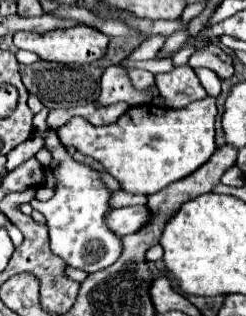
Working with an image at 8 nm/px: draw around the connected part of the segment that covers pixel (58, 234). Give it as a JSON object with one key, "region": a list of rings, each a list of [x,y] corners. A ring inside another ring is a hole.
{"region":[[[45,129],[39,131],[45,137],[45,147],[51,151],[53,159],[59,161],[59,167],[53,169],[55,177],[57,177],[57,187],[55,187],[55,197],[51,197],[49,201],[41,203],[41,205],[33,205],[35,209],[39,209],[49,225],[49,235],[51,235],[51,251],[59,257],[65,259],[65,263],[69,267],[75,269],[83,269],[83,271],[97,271],[97,269],[105,269],[111,263],[117,261],[119,253],[121,253],[121,239],[111,233],[105,225],[103,225],[103,215],[111,209],[109,207],[109,195],[111,191],[103,185],[99,173],[90,166],[75,163],[67,151],[65,145],[61,143],[59,135],[55,129]],[[99,243],[99,247],[103,249],[103,255],[97,261],[87,261],[89,257],[89,245]]]}

